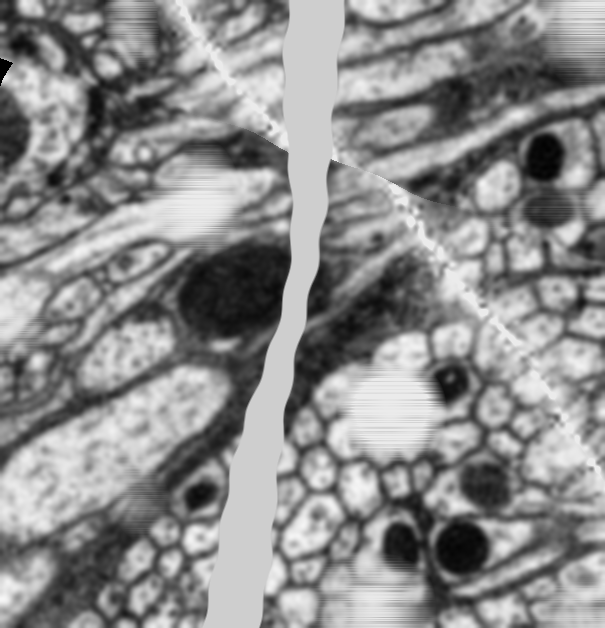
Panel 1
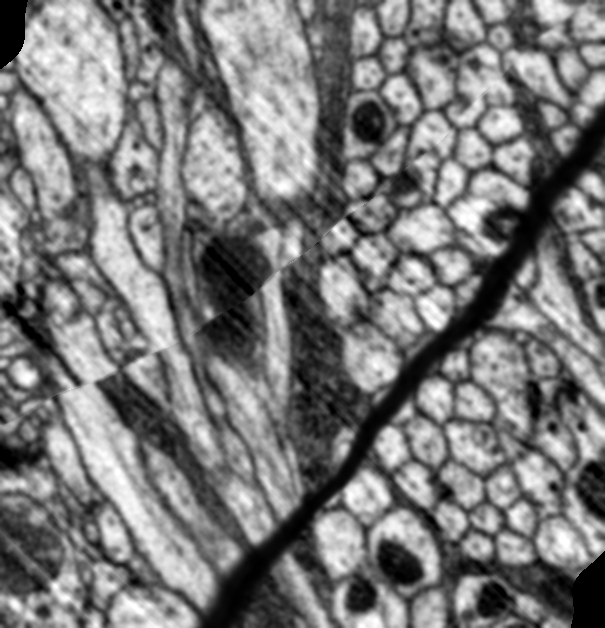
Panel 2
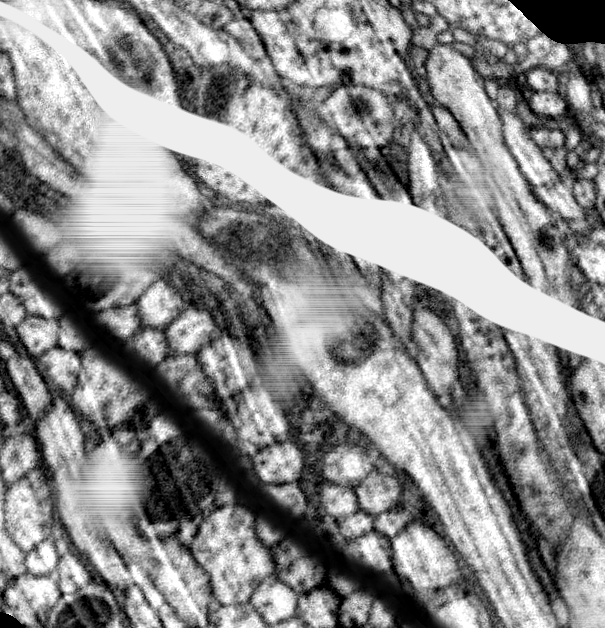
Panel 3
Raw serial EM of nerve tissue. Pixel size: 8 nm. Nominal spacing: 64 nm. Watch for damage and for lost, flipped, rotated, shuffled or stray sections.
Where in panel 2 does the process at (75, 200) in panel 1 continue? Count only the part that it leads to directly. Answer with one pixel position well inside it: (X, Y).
(41, 155)

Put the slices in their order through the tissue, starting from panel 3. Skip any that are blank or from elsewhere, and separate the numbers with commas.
3, 2, 1

